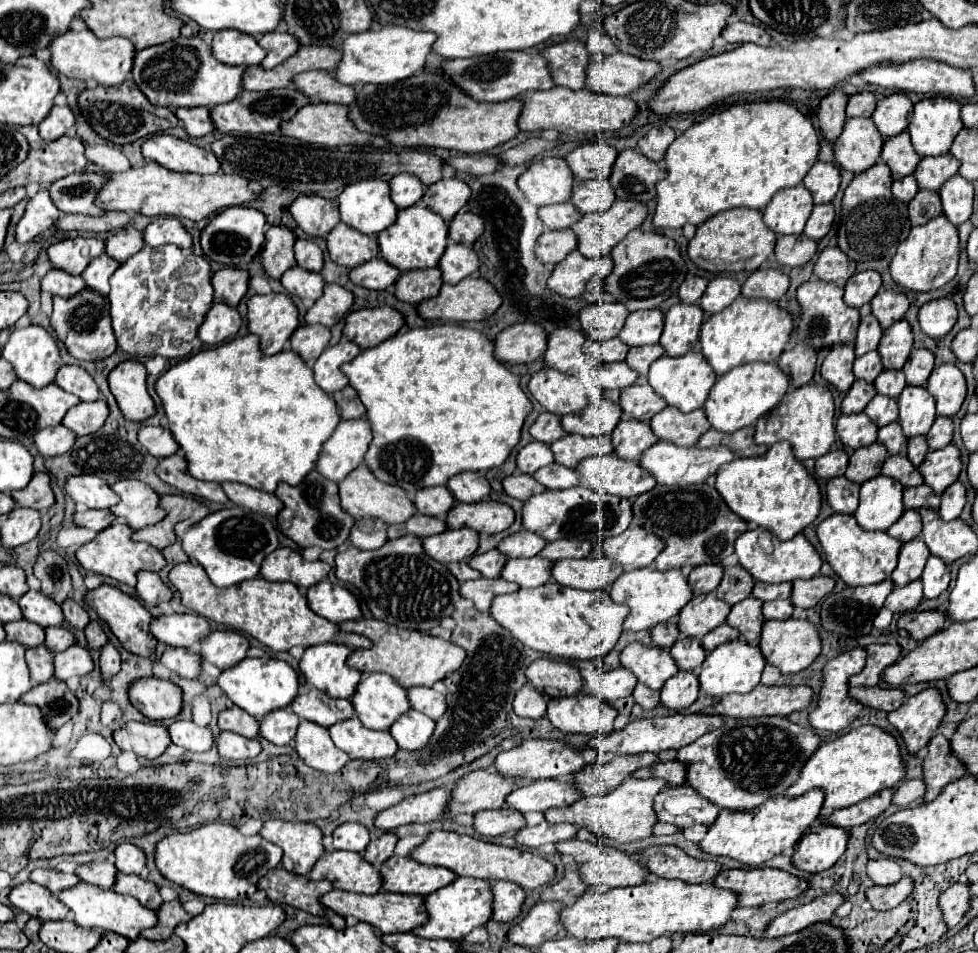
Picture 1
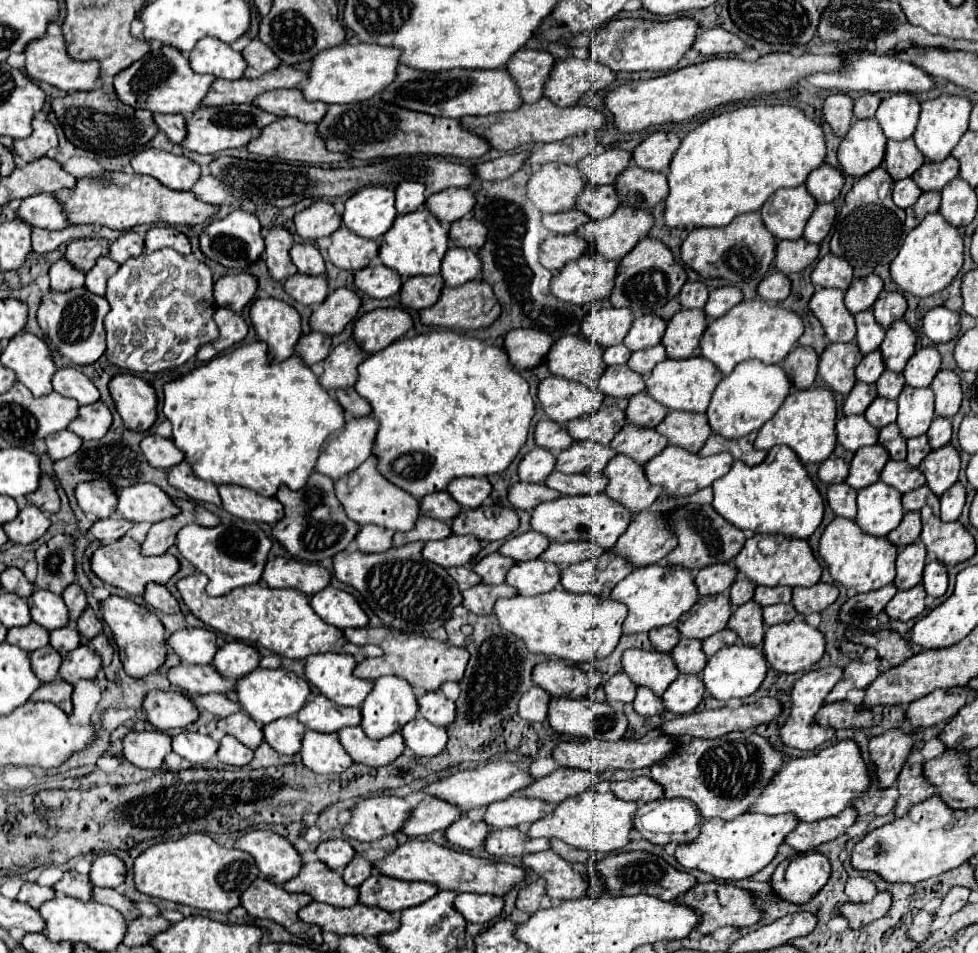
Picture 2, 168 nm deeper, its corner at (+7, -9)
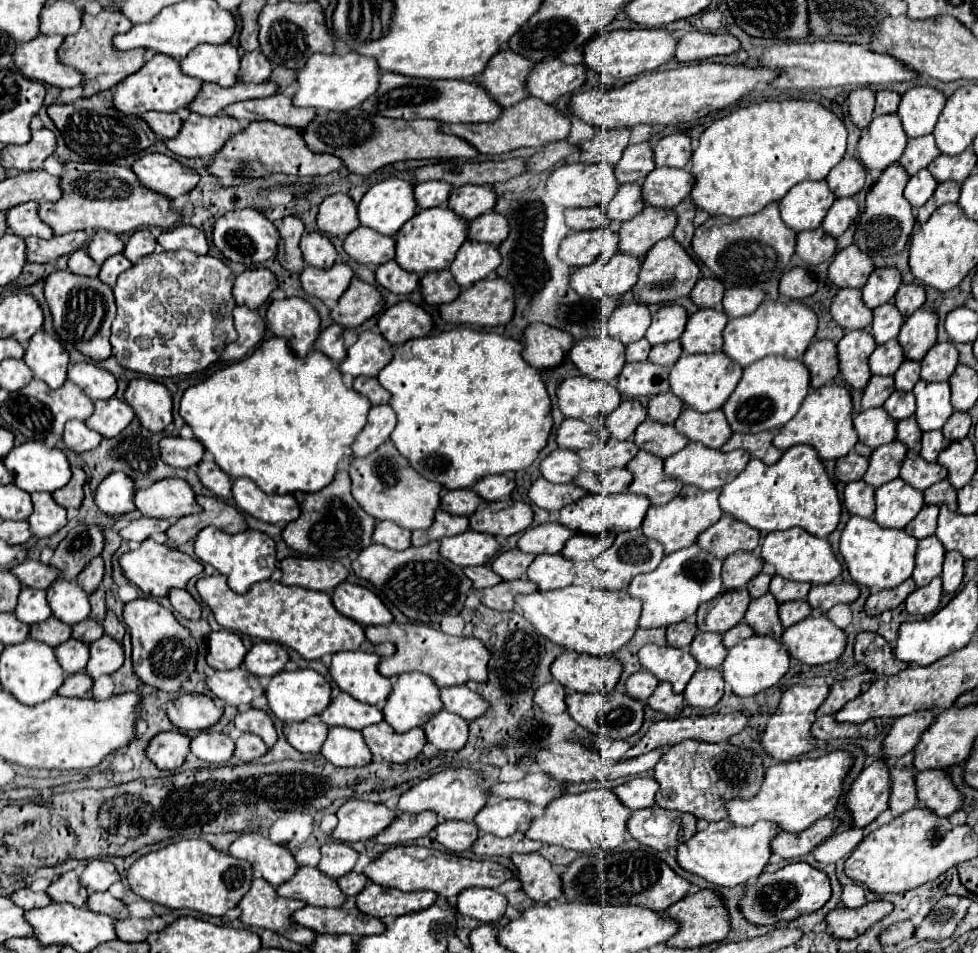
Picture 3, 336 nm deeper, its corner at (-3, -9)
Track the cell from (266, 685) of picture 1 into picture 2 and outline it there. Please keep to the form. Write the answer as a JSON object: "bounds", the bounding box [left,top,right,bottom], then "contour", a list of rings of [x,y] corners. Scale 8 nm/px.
{"bounds":[236,668,310,724],"contour":[[[258,668],[258,670],[250,672],[246,678],[238,680],[236,692],[238,692],[238,700],[242,704],[242,710],[246,714],[250,714],[260,724],[270,724],[284,716],[296,716],[308,702],[310,684],[304,678],[300,678],[294,672],[284,670],[284,668],[278,668],[278,670]]]}

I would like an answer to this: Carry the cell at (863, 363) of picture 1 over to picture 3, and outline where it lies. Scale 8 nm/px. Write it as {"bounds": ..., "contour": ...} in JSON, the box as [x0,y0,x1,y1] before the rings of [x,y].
{"bounds":[870,340,904,376],"contour":[[[890,340],[882,346],[876,346],[876,350],[870,356],[870,370],[872,374],[878,376],[892,376],[902,362],[904,362],[904,354],[898,340]]]}

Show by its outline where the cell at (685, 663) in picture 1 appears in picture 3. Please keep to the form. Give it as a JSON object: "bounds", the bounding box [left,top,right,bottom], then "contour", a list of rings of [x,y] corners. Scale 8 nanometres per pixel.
{"bounds":[690,632,726,668],"contour":[[[698,632],[690,644],[690,652],[702,668],[720,668],[726,658],[726,648],[722,646],[720,634]]]}

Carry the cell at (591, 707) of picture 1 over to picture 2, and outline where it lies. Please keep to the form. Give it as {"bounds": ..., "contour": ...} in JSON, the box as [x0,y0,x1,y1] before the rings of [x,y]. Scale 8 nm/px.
{"bounds":[548,698,628,740],"contour":[[[552,698],[550,710],[548,710],[550,726],[556,732],[582,736],[582,738],[594,738],[594,740],[618,740],[624,736],[628,728],[628,718],[622,710],[612,708],[608,702],[590,702],[584,698]]]}

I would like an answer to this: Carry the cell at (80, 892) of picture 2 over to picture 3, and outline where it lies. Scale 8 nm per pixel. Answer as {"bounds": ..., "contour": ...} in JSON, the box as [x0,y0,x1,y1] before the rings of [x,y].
{"bounds":[46,870,88,906],"contour":[[[74,870],[62,874],[56,882],[50,884],[50,888],[46,892],[52,900],[70,902],[74,906],[84,906],[88,900],[88,890],[84,890],[84,886],[80,886],[80,878]]]}

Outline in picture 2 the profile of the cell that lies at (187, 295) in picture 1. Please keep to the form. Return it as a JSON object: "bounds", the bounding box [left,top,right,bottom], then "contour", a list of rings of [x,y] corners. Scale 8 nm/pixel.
{"bounds":[104,248,218,372],"contour":[[[162,248],[152,254],[140,254],[124,262],[116,274],[108,278],[106,300],[110,302],[110,312],[104,318],[104,328],[108,334],[106,356],[114,366],[130,372],[164,372],[186,364],[196,352],[218,338],[218,328],[214,324],[216,302],[212,296],[212,272],[204,262],[178,254],[172,248]]]}

